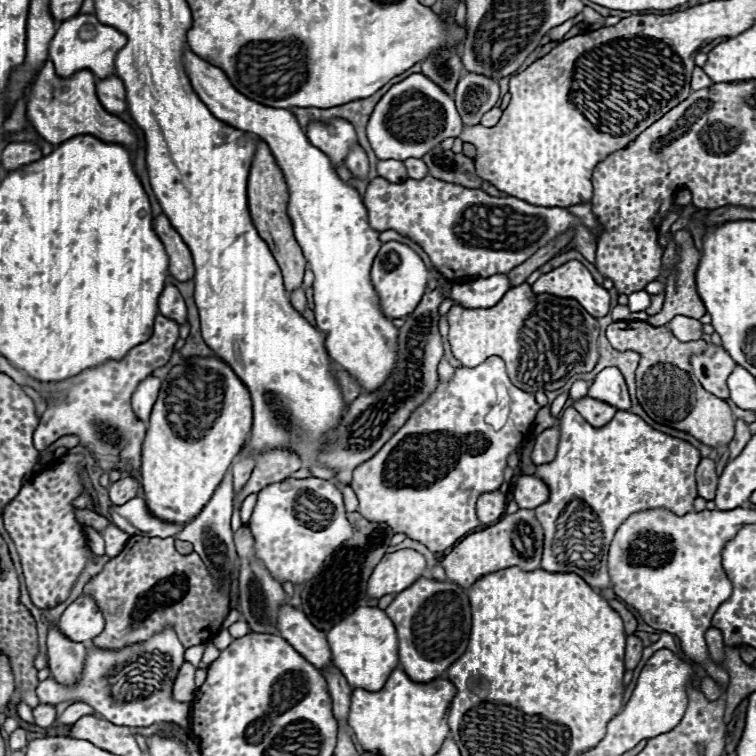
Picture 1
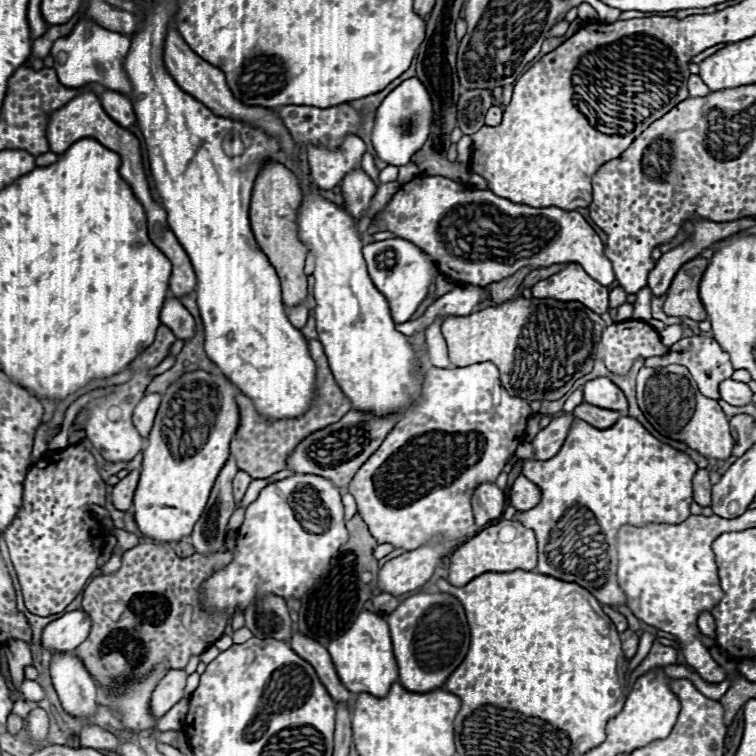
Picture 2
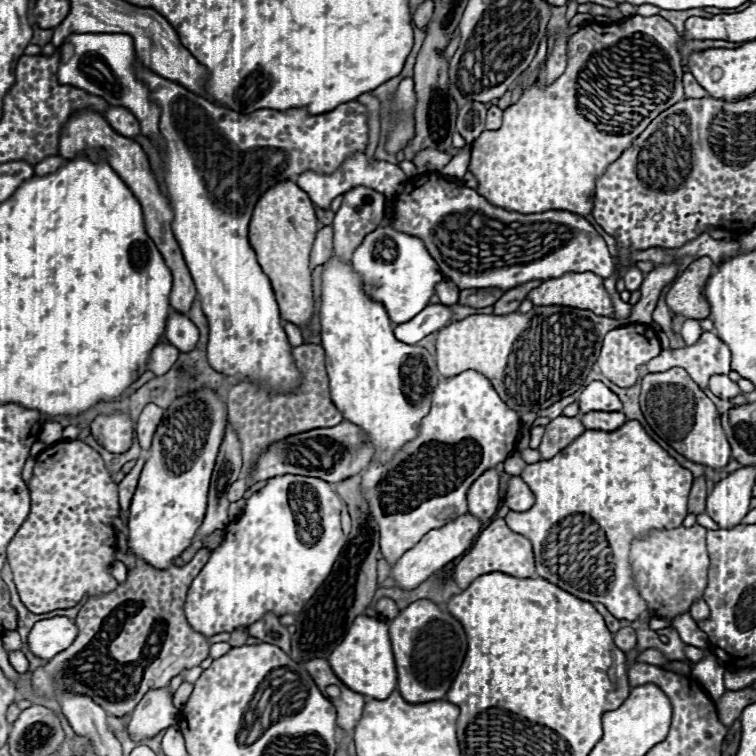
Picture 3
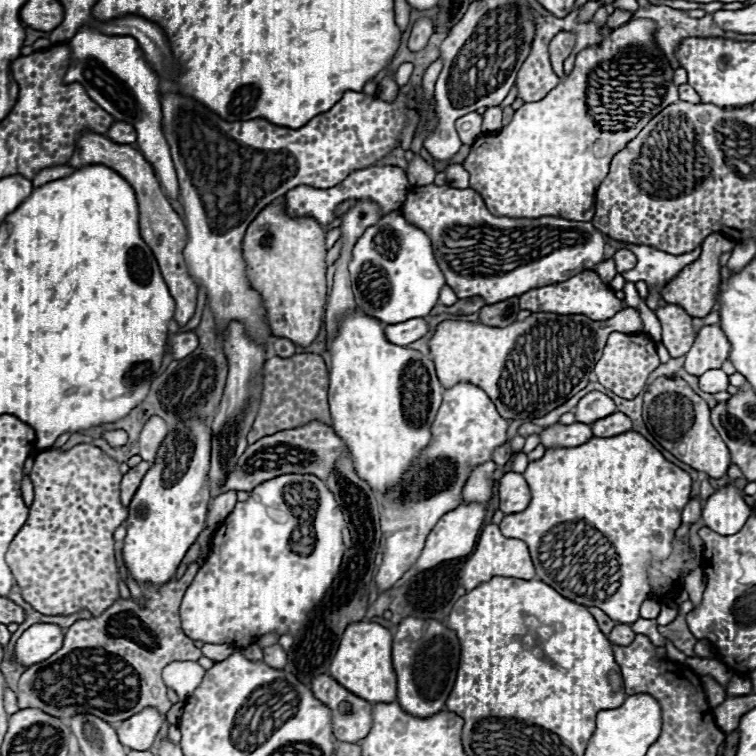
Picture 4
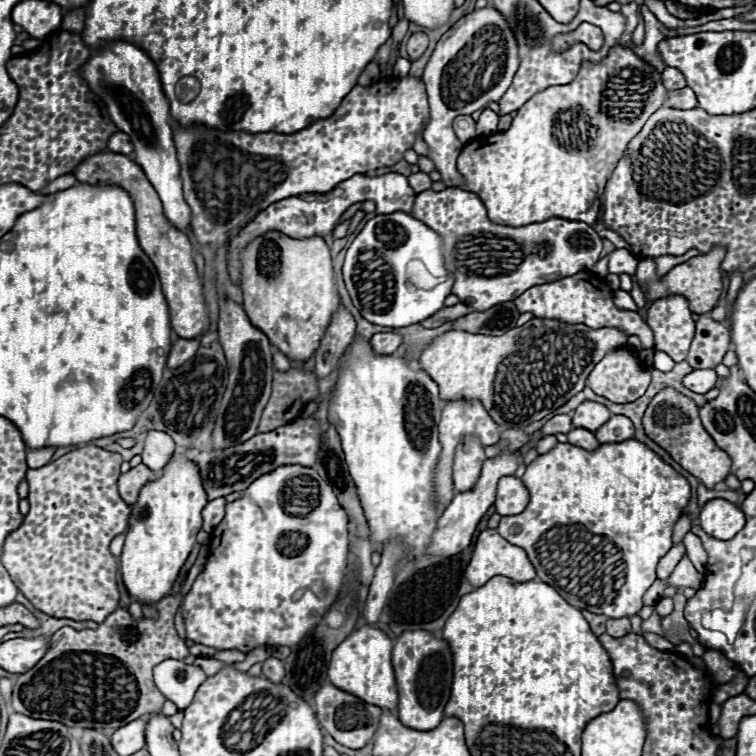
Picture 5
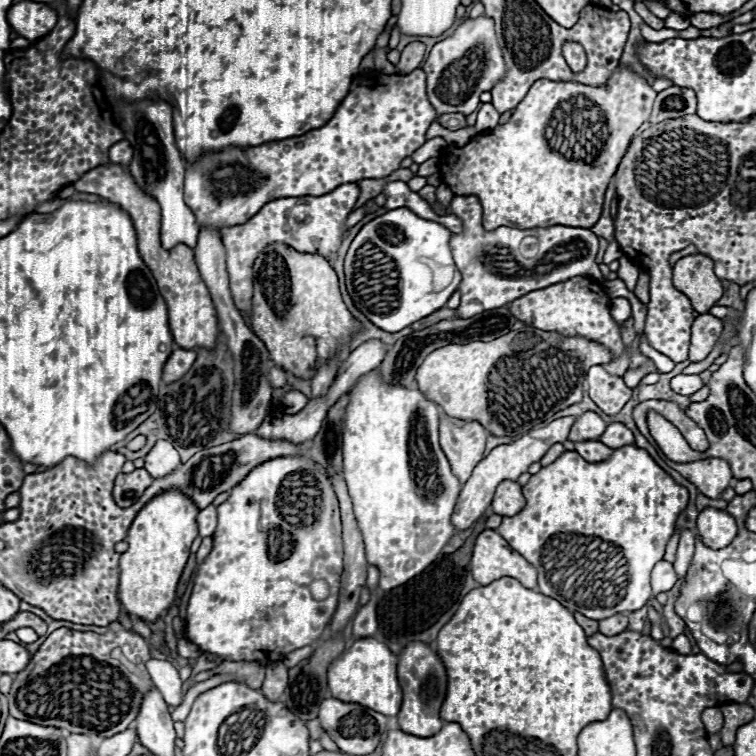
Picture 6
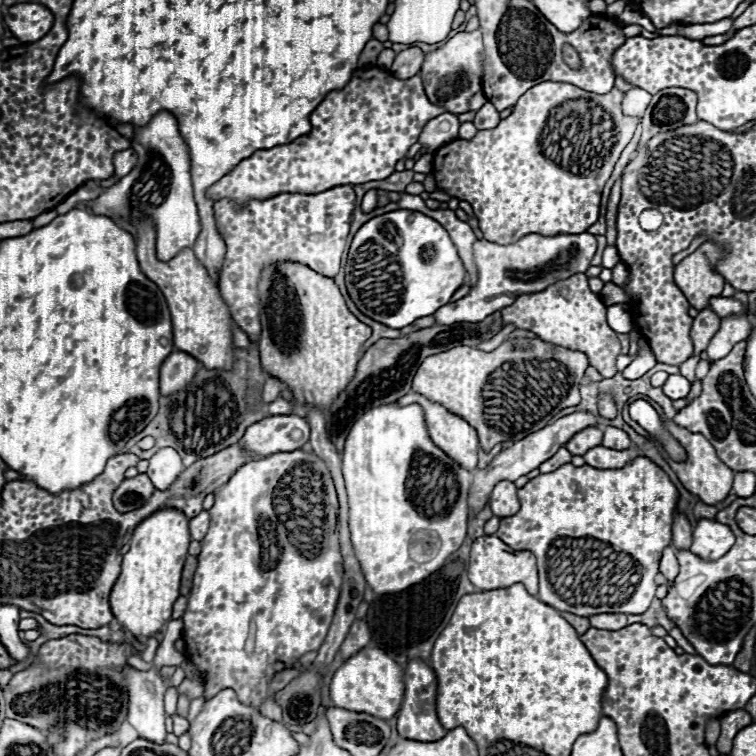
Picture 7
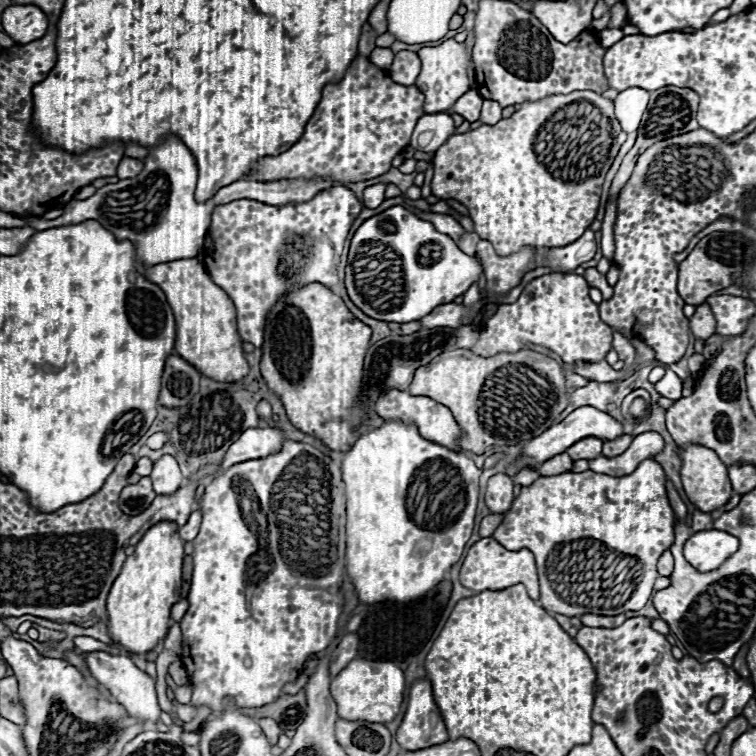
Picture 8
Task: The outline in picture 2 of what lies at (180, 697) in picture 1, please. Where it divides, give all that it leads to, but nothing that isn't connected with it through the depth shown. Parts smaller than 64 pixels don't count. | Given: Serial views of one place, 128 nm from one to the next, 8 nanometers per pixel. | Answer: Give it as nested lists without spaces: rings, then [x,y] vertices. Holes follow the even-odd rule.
[[[168,670],[168,674],[158,682],[150,698],[150,708],[156,718],[164,716],[174,704],[184,698],[186,678],[188,674],[184,670]]]

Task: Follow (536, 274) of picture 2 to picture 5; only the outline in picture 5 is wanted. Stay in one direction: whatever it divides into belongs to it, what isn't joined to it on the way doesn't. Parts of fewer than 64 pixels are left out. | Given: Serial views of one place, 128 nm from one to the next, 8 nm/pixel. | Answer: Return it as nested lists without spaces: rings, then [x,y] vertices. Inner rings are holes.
[[[504,302],[504,304],[498,304],[490,310],[472,312],[472,314],[466,314],[464,318],[458,318],[454,322],[454,330],[500,336],[500,334],[504,334],[516,326],[518,316],[520,316],[520,312],[516,310],[514,302]]]

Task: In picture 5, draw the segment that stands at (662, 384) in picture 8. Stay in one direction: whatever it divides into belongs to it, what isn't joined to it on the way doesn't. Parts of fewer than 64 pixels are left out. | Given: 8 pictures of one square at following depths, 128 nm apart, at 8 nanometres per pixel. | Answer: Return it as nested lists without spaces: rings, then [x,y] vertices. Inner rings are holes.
[[[694,370],[688,376],[684,376],[684,386],[698,394],[706,394],[708,390],[716,388],[716,384],[718,384],[716,370]]]

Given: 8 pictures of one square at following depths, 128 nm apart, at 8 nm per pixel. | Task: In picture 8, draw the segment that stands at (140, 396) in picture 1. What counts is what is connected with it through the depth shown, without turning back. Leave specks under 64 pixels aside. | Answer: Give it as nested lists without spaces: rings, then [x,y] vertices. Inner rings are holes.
[[[164,454],[152,466],[152,484],[156,494],[174,494],[182,484],[182,474],[174,456]]]

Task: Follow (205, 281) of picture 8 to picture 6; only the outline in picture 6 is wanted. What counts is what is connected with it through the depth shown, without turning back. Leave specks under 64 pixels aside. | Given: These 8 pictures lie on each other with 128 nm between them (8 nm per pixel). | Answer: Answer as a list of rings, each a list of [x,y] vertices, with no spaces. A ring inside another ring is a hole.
[[[108,162],[106,166],[88,170],[80,180],[74,182],[74,188],[78,192],[96,194],[110,202],[120,204],[132,218],[136,234],[138,234],[138,250],[144,258],[146,266],[152,270],[158,290],[164,296],[168,304],[168,318],[170,318],[170,332],[174,336],[174,342],[180,348],[214,348],[214,342],[220,334],[216,310],[210,300],[208,288],[200,280],[200,272],[194,262],[194,250],[186,244],[178,244],[172,250],[164,250],[160,244],[160,204],[148,196],[144,190],[138,188],[138,184],[132,180],[132,174],[126,166]]]

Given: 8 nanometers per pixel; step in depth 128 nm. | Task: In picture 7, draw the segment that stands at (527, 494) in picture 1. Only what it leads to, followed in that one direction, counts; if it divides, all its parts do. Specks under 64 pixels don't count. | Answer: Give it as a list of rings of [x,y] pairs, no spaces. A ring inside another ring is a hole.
[[[502,480],[496,484],[492,496],[490,496],[490,508],[494,512],[494,516],[512,516],[520,510],[520,500],[518,500],[518,488],[514,486],[514,482]]]

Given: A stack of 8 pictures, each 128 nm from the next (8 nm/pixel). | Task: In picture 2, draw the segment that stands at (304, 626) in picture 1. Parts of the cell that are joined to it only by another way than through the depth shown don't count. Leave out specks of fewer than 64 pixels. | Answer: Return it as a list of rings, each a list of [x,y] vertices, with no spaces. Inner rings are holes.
[[[292,632],[290,646],[292,646],[292,650],[294,650],[300,658],[304,658],[306,662],[310,662],[310,664],[314,666],[318,678],[322,680],[322,684],[326,686],[326,690],[330,692],[330,696],[332,696],[334,700],[338,700],[338,702],[340,702],[340,700],[346,700],[348,706],[354,704],[354,694],[348,692],[348,690],[342,686],[342,682],[340,682],[340,678],[338,678],[338,674],[336,674],[336,668],[334,668],[334,664],[332,664],[332,658],[330,658],[328,650],[326,650],[318,640],[312,640],[312,638],[308,638],[308,636],[300,634],[300,632]]]

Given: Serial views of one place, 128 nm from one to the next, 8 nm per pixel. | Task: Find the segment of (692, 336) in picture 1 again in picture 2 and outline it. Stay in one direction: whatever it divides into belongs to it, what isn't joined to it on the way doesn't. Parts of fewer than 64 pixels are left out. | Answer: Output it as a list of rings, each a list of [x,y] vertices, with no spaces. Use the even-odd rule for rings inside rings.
[[[670,324],[670,326],[666,326],[662,332],[660,332],[660,336],[662,336],[662,342],[666,344],[666,346],[672,346],[674,342],[678,342],[682,336],[684,336],[684,324]]]

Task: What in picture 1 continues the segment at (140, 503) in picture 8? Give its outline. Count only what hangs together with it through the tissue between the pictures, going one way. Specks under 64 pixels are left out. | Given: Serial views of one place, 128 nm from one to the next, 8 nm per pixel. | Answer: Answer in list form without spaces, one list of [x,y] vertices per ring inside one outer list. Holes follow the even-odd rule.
[[[120,478],[118,482],[110,484],[110,500],[112,504],[124,504],[128,502],[130,498],[136,496],[136,490],[138,490],[138,482],[134,478]]]

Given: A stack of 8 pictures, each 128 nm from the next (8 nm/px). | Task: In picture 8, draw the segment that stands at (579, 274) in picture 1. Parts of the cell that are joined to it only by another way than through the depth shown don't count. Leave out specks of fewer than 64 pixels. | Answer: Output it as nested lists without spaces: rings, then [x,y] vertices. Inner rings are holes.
[[[546,274],[530,280],[514,304],[498,306],[498,312],[480,330],[472,352],[490,358],[498,352],[518,352],[528,344],[540,344],[560,354],[564,362],[604,360],[612,350],[614,328],[600,320],[598,304],[590,300],[588,288],[586,278],[578,274]]]

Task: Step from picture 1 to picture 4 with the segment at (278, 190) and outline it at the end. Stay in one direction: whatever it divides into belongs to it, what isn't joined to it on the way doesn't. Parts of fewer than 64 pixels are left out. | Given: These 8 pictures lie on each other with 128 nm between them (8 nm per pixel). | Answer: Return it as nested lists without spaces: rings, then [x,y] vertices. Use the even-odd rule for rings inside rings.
[[[282,196],[252,220],[246,230],[242,250],[250,284],[262,294],[272,334],[286,336],[294,344],[308,346],[320,332],[326,302],[324,228],[316,224],[312,216],[288,216],[288,212],[284,212]]]

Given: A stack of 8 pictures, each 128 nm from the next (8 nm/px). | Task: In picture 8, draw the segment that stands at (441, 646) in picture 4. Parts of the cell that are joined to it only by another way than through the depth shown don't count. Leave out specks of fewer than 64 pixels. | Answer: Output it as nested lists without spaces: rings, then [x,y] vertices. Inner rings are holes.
[[[428,678],[412,684],[408,708],[396,732],[396,740],[404,750],[420,750],[448,740],[448,732],[432,698],[432,684]]]

